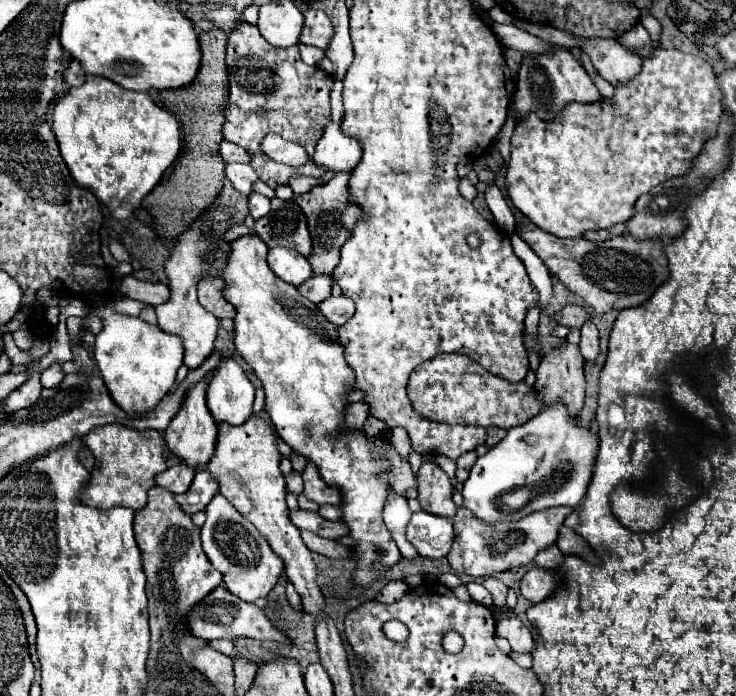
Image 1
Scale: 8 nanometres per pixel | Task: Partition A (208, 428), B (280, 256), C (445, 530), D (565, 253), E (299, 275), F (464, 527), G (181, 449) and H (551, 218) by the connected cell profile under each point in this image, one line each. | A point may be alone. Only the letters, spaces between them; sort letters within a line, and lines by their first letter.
A G
B E
C
D
F
H

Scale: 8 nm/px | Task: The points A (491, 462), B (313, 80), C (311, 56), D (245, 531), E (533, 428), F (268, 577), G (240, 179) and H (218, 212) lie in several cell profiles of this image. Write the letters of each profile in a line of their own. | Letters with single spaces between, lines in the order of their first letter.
A E
B
C
D F
G
H

